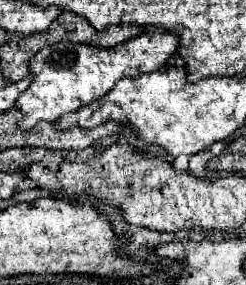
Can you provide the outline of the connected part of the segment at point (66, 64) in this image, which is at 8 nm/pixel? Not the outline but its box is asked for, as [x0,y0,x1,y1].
[16,31,180,131]

